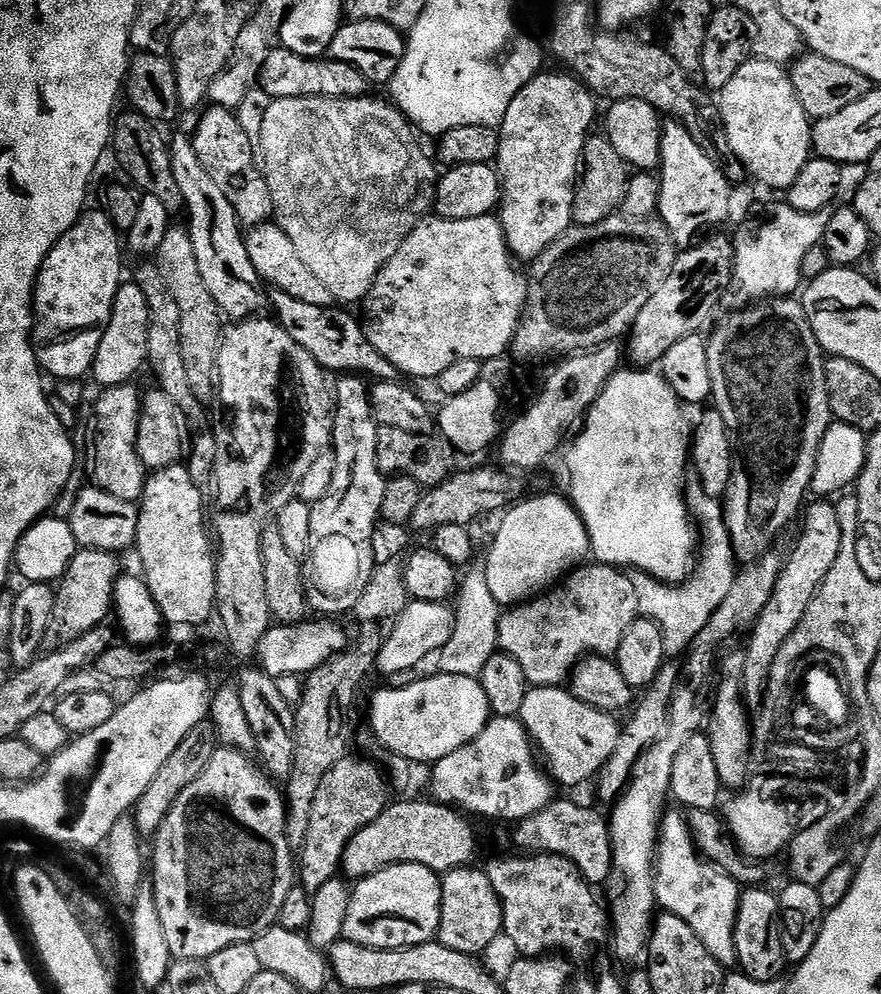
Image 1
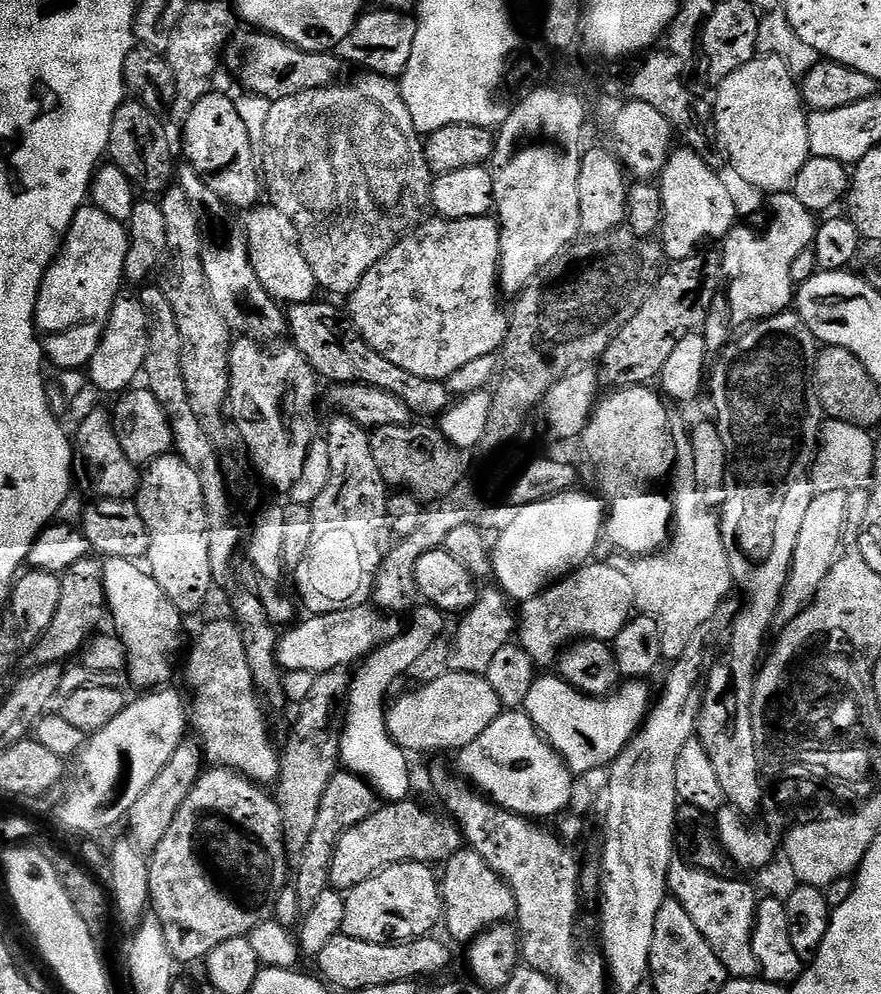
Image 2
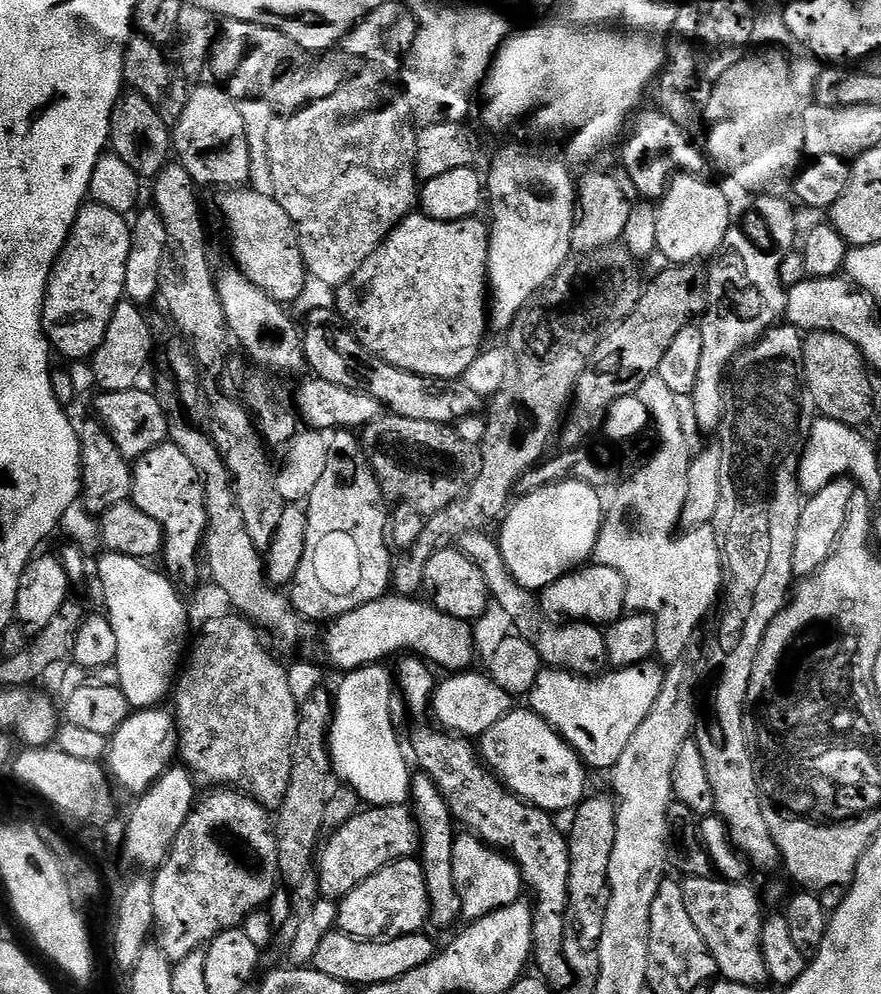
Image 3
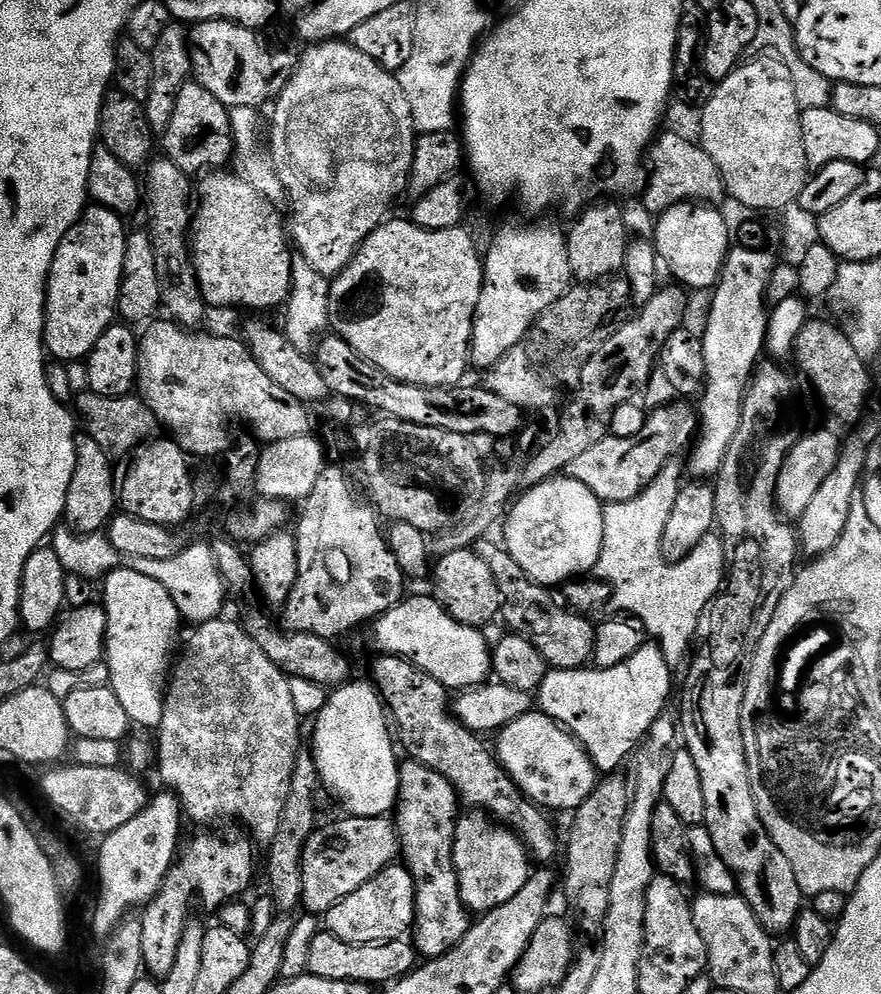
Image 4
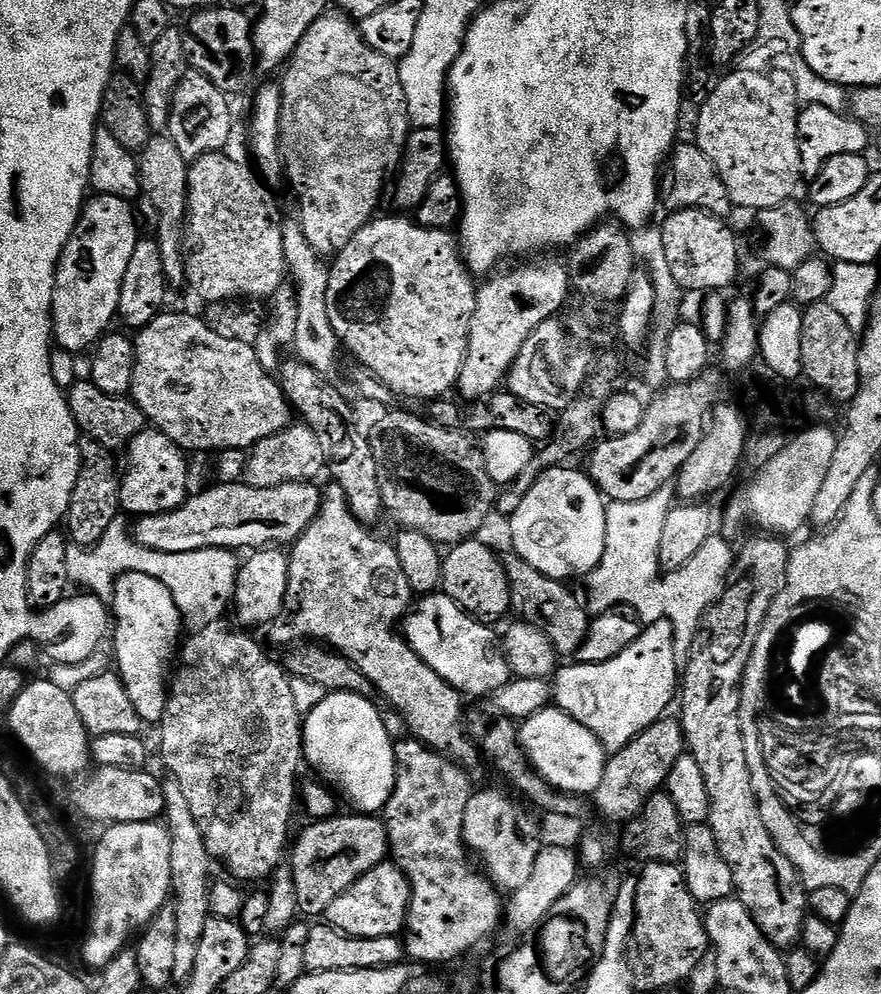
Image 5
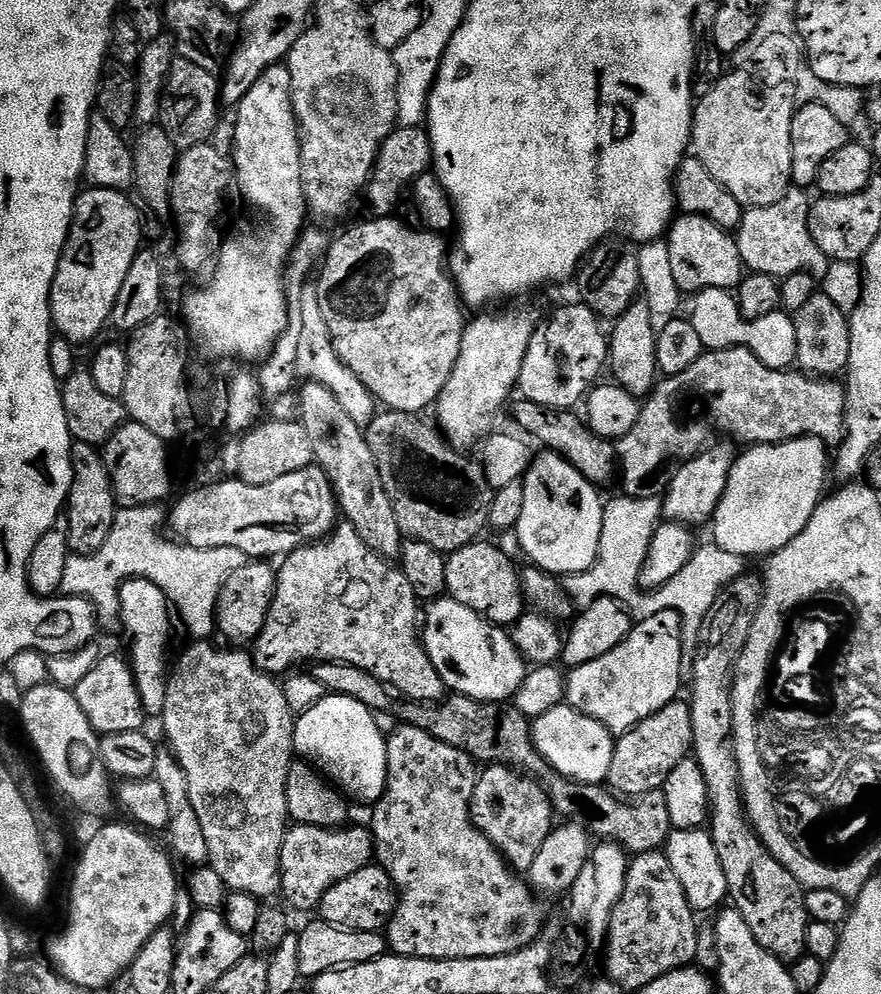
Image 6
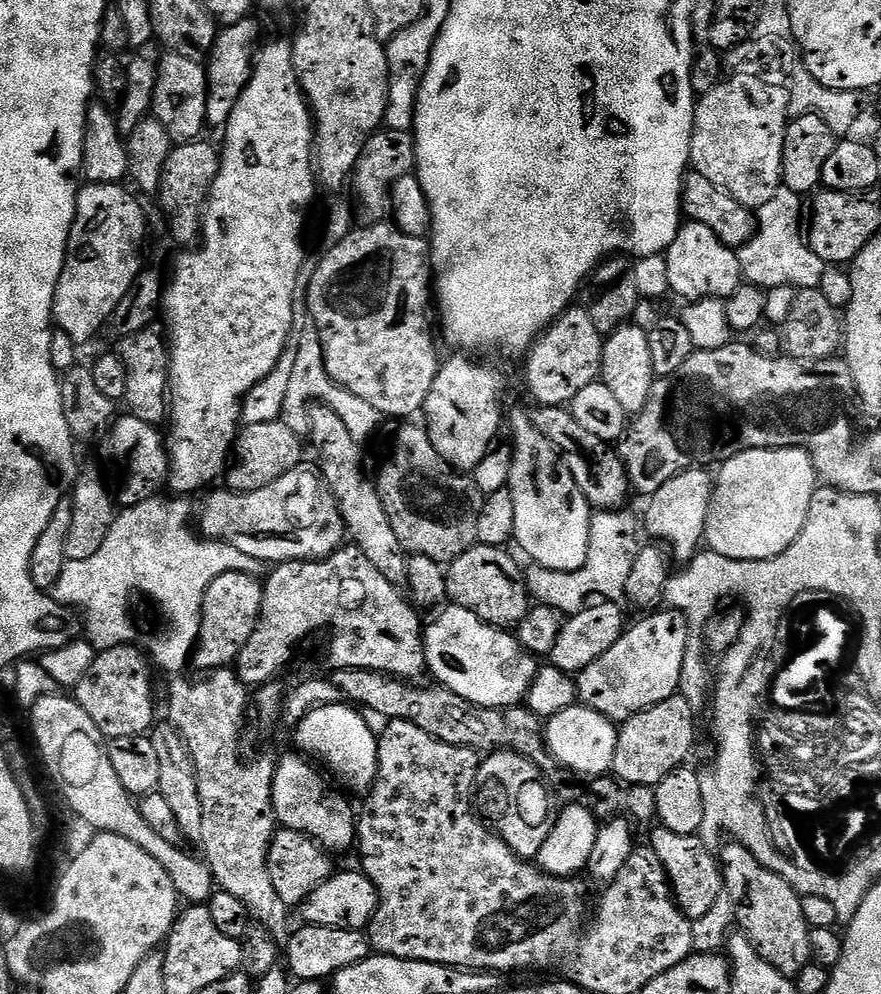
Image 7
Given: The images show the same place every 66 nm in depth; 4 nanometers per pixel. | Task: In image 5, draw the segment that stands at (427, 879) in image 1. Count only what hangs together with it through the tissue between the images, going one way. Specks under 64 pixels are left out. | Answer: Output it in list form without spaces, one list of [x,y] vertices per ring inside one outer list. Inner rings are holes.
[[[385,862],[374,866],[370,874],[362,874],[346,894],[338,894],[334,902],[325,910],[323,919],[340,932],[345,932],[354,940],[366,938],[399,937],[408,921],[410,906],[410,882],[402,874],[402,870],[394,863]]]

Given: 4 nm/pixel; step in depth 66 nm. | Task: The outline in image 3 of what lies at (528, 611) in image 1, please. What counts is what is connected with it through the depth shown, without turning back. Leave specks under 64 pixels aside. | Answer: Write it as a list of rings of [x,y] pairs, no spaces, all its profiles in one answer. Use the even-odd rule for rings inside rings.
[[[593,563],[592,568],[588,567],[581,566],[569,572],[539,593],[539,605],[549,617],[561,616],[559,619],[564,622],[585,621],[597,626],[607,626],[625,615],[626,586],[622,576],[616,570],[598,563]]]

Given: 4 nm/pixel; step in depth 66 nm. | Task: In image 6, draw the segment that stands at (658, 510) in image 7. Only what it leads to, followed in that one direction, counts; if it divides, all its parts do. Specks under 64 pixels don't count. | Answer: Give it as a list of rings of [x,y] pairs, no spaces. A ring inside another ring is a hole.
[[[720,444],[717,448],[709,446],[699,456],[684,462],[673,471],[672,480],[662,496],[662,516],[665,521],[687,526],[707,525],[711,521],[723,491],[726,490],[732,464],[738,457],[736,452],[732,453],[733,445],[728,444]]]

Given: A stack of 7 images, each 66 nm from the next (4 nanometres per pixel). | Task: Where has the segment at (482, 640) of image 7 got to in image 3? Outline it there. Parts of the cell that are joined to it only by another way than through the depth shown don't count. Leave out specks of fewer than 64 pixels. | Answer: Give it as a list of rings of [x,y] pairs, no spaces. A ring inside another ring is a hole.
[[[389,594],[383,596],[381,600],[370,602],[366,606],[358,606],[358,610],[347,612],[336,617],[327,625],[324,632],[324,656],[336,668],[341,668],[341,673],[353,672],[356,668],[365,668],[368,664],[378,664],[387,661],[387,656],[392,656],[395,652],[415,654],[419,659],[435,666],[437,669],[445,668],[445,673],[459,674],[471,669],[475,657],[475,648],[471,642],[471,629],[462,620],[455,620],[445,612],[439,612],[433,608],[431,603],[423,599],[410,596],[398,596]]]

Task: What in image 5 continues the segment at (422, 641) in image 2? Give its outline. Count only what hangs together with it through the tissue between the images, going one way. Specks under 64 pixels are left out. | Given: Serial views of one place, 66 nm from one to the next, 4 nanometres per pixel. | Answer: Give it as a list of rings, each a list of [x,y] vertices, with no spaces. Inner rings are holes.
[[[330,692],[325,695],[312,712],[303,717],[304,726],[304,760],[313,768],[315,775],[329,788],[344,796],[353,804],[360,814],[383,813],[386,802],[390,802],[390,794],[396,781],[396,744],[384,725],[378,709],[366,696],[353,692]]]

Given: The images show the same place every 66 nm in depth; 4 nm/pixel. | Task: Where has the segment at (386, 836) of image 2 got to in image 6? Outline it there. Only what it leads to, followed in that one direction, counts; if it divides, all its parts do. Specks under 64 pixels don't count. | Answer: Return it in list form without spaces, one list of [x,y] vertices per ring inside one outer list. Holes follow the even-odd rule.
[[[293,823],[282,842],[280,855],[280,891],[283,903],[289,909],[315,913],[326,892],[338,882],[346,882],[350,874],[367,868],[374,860],[374,845],[367,827],[319,828],[309,824]]]

